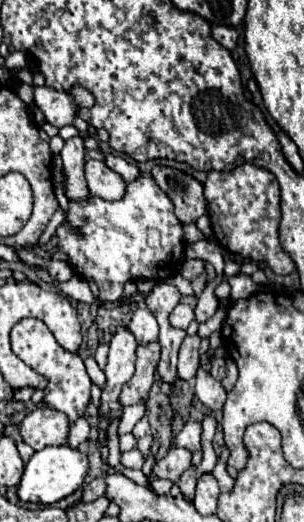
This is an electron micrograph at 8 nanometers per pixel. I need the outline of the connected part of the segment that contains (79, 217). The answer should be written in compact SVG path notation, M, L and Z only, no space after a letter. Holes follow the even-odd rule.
M140 176L134 182L130 182L124 200L118 200L118 202L106 202L106 200L100 200L98 196L92 196L92 200L88 200L88 204L72 204L70 202L68 218L58 228L56 236L60 240L60 250L64 250L70 256L70 264L74 266L76 274L86 280L90 276L94 278L94 282L98 284L98 290L100 290L100 294L98 294L100 300L114 302L114 300L122 298L122 288L130 280L170 278L180 270L180 266L184 262L182 224L174 216L172 202L168 200L168 196L164 196L164 192L160 192L160 188L156 188L156 182L150 176ZM72 226L76 226L80 230L80 236L74 234L72 230L68 230Z

